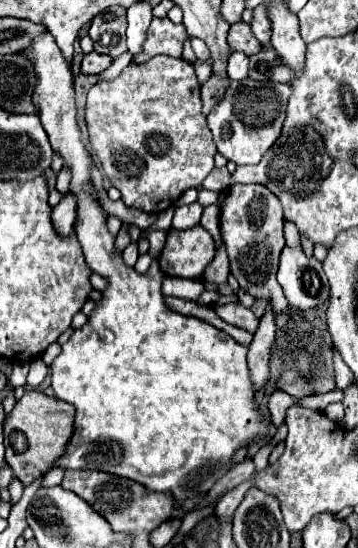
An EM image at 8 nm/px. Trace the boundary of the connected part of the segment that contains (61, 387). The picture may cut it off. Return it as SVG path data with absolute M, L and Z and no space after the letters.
M43 33L39 37L33 39L33 43L29 47L25 47L23 51L19 51L27 61L31 61L33 69L35 69L35 75L37 75L37 83L33 87L33 105L37 107L37 115L41 119L41 125L45 129L45 133L49 135L49 141L51 141L51 147L53 151L63 159L63 167L69 169L71 173L71 193L75 195L77 199L77 217L75 217L75 223L73 223L73 229L75 229L75 235L77 235L77 241L81 243L81 249L83 249L83 255L85 255L85 261L87 265L91 267L93 273L101 275L107 279L107 289L103 291L103 297L101 301L95 303L95 309L93 313L89 315L87 323L79 329L75 329L75 333L71 335L71 339L61 347L61 355L53 361L51 365L51 387L55 391L55 397L71 403L77 407L77 415L75 415L75 433L73 433L73 439L71 443L67 445L67 451L65 455L57 461L57 467L61 469L97 469L97 471L105 471L105 473L113 473L113 475L119 475L119 477L125 477L125 479L133 479L137 483L141 483L143 487L147 487L149 491L159 491L159 493L171 493L175 503L181 505L185 499L195 499L203 493L207 493L227 471L233 469L233 455L235 451L239 449L249 449L253 443L257 443L259 439L263 439L267 433L269 433L269 417L259 409L259 405L255 403L255 389L253 389L253 383L251 383L251 377L249 377L249 369L247 369L247 347L237 343L235 339L231 339L227 333L215 329L213 325L209 325L207 321L201 321L197 317L185 317L185 315L179 315L175 311L171 311L165 303L165 297L161 293L161 279L163 279L163 273L159 269L159 263L157 259L153 261L153 265L149 267L147 273L137 273L133 267L127 267L123 263L123 257L121 253L115 249L115 235L109 233L107 229L107 217L103 213L103 209L99 207L97 199L87 191L87 183L91 179L91 157L89 157L89 151L85 149L83 141L81 141L81 129L79 129L79 123L77 123L77 105L75 105L75 87L73 87L73 75L71 75L71 69L69 69L69 63L67 59L63 57L61 49L57 47L55 39L51 33Z

